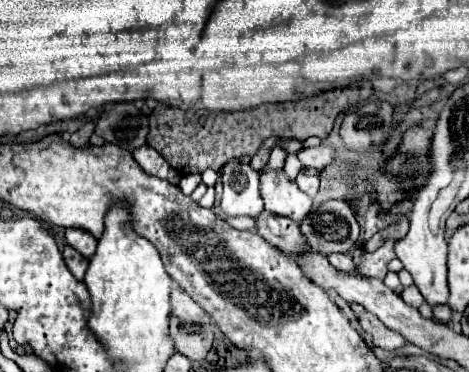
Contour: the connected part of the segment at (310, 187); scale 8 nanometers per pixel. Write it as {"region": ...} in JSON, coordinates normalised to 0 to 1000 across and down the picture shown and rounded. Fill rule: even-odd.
{"region":[[[642,454],[638,470],[633,470],[633,497],[638,497],[638,508],[650,513],[659,530],[672,530],[676,513],[680,513],[680,476],[655,470],[650,454]]]}

